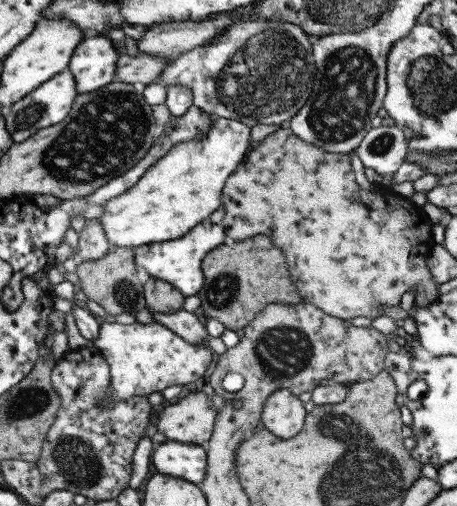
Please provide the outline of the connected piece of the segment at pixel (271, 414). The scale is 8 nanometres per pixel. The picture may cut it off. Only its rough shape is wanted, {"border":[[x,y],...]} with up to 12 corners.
{"border":[[289,389],[273,391],[262,426],[278,438],[294,437],[307,414]]}

